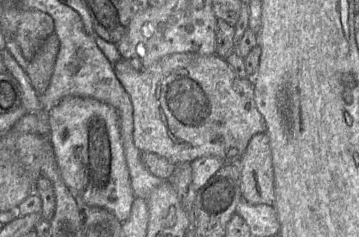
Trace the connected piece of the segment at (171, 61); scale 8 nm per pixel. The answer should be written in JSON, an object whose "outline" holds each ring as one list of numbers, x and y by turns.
{"outline":[[175,53,145,69,135,69,129,60,121,58,114,64,114,72,130,96,133,142,141,152,155,153,175,165,207,156,237,163,250,139,255,134,266,132,265,120,255,104,253,78,238,77,226,60,216,54]]}

